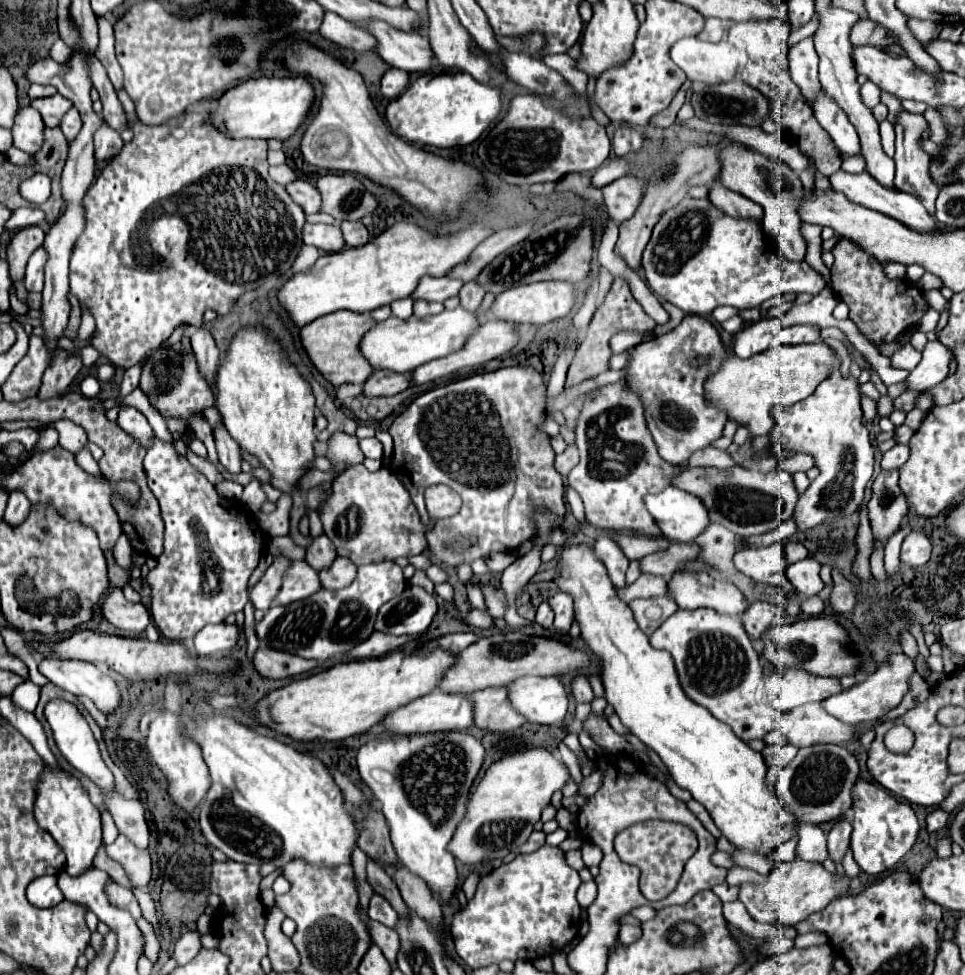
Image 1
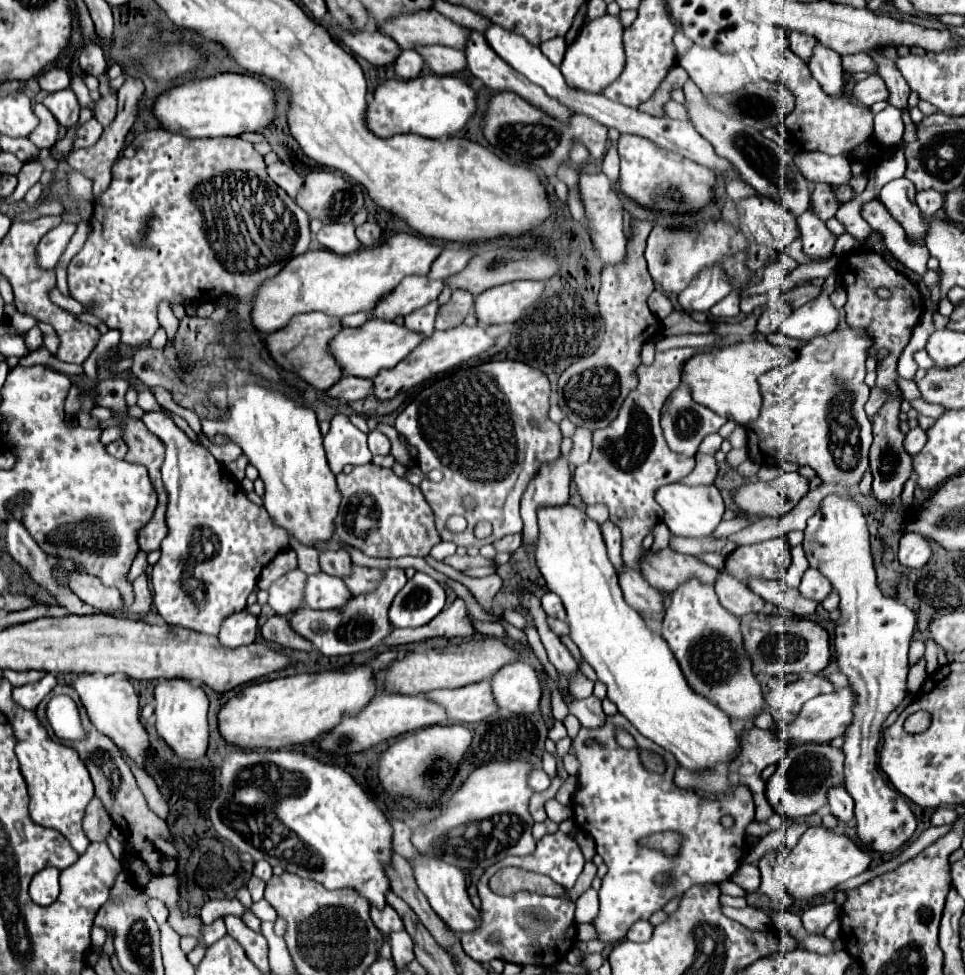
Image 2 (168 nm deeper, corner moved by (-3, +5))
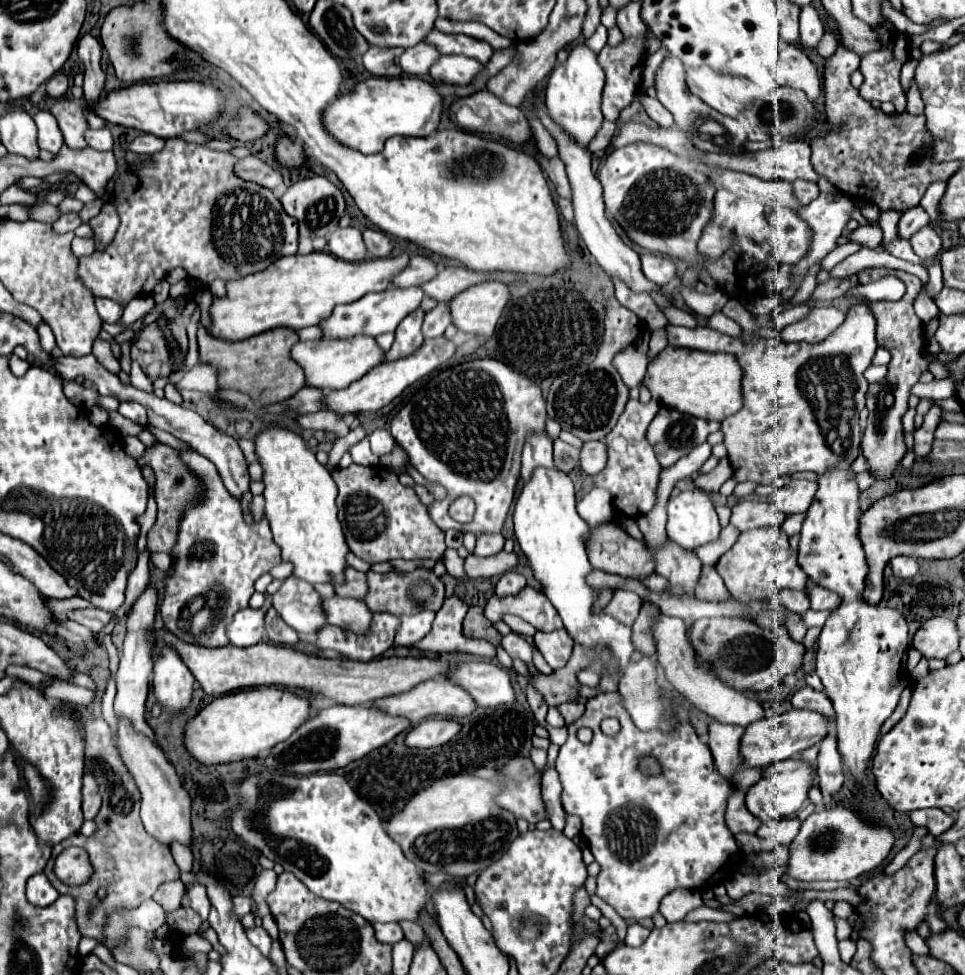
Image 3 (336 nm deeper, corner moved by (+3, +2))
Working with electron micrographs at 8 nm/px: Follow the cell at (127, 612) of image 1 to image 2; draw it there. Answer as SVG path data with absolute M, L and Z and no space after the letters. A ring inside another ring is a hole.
M69 573L67 575L69 589L87 605L97 607L103 613L115 613L121 611L121 597L117 589L107 589L97 577L91 577L87 573Z

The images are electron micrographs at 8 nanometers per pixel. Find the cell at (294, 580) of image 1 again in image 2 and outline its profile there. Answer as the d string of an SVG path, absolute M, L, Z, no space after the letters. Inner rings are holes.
M325 573L311 575L305 585L305 605L311 609L341 609L347 605L351 593L343 579L327 577Z

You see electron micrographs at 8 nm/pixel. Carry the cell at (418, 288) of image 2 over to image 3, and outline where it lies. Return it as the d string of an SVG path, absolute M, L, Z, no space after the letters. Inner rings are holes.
M387 288L385 292L369 292L353 304L343 304L333 310L333 314L321 322L323 338L353 338L357 334L379 336L385 332L395 332L399 322L413 312L423 300L421 288Z

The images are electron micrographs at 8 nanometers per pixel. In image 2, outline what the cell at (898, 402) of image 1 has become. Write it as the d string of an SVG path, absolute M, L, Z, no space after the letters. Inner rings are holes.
M917 399L917 401L913 401L911 403L921 415L927 415L927 417L941 417L947 409L945 407L941 407L941 405L933 405L933 403L927 403L927 401L923 401L923 399Z

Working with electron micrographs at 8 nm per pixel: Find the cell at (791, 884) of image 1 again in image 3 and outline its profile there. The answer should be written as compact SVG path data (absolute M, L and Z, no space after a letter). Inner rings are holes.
M835 806L833 810L813 812L789 846L787 876L799 882L835 880L849 882L873 868L877 868L893 846L893 834L885 828L863 822L851 808Z

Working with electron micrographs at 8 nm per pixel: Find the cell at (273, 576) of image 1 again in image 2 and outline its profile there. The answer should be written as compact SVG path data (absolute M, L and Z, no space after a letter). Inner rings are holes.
M299 569L285 573L269 587L269 605L275 613L289 617L303 605L303 589L307 583L307 575Z

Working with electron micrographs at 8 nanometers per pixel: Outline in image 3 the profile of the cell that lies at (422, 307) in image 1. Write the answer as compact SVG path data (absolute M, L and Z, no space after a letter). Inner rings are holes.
M417 308L409 316L405 316L405 320L397 326L395 342L393 342L391 350L387 352L389 360L397 360L397 358L403 358L403 356L409 356L423 344L423 336L421 336L423 316L425 316L425 312L421 312L421 308Z

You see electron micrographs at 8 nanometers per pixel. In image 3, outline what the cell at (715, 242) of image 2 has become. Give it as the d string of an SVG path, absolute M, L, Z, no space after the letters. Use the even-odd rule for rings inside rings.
M641 252L641 270L647 280L655 282L657 286L665 286L677 276L677 266L671 258L653 254L653 252Z

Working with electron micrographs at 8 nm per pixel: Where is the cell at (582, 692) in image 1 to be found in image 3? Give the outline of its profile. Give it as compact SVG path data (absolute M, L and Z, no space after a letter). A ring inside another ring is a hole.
M505 572L501 576L501 580L497 582L497 590L495 594L497 596L515 596L515 592L521 592L521 588L525 588L527 582L521 574L517 572Z

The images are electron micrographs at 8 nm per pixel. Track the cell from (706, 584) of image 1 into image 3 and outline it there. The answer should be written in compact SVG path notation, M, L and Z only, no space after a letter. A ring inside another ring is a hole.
M607 522L607 524L591 530L589 560L597 570L603 570L603 572L609 572L609 574L619 574L623 578L645 580L647 576L651 576L655 572L655 558L653 558L651 550L643 542L631 538L615 522Z

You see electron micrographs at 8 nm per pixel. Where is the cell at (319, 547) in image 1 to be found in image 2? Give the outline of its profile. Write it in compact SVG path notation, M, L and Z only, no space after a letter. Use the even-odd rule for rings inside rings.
M323 551L321 557L321 571L333 577L347 577L351 575L351 557L347 551Z

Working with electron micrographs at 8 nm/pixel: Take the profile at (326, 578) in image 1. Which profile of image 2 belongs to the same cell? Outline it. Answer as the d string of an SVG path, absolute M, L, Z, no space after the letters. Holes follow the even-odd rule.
M353 565L351 577L345 577L343 581L347 583L347 587L349 587L349 591L351 591L353 595L361 595L361 593L371 593L371 591L375 591L381 579L383 579L383 571L381 571L381 569L371 569L371 567Z

